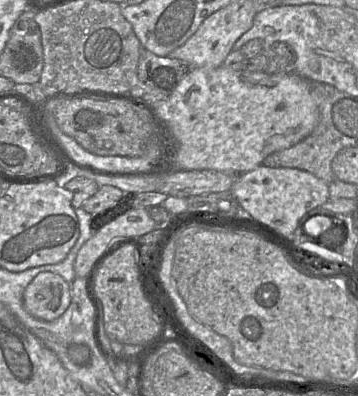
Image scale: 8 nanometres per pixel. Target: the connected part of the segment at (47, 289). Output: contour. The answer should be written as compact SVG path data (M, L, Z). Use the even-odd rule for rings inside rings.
M40 272L23 292L23 303L34 317L52 321L60 317L71 303L70 284L52 272Z

